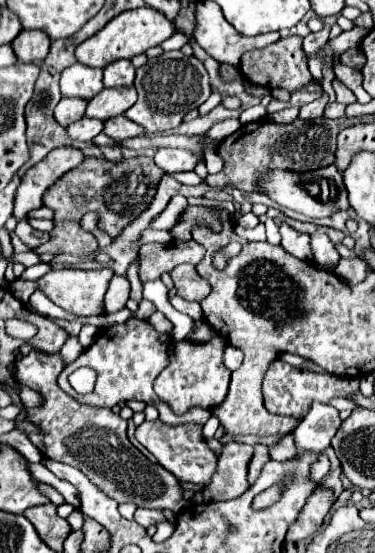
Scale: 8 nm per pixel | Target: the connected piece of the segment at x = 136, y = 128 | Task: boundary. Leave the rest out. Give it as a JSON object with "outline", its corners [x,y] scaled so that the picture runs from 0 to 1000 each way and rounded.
{"outline":[[[315,208],[315,212],[299,212],[277,222],[277,244],[299,248],[304,255],[336,255],[347,248],[368,248],[384,241],[384,233],[373,226],[363,226],[357,219],[336,215],[331,208]]]}

